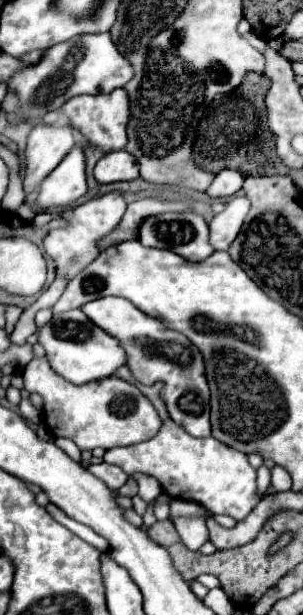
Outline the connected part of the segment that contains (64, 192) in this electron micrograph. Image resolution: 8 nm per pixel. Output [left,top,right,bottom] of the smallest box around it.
[36,147,86,211]

